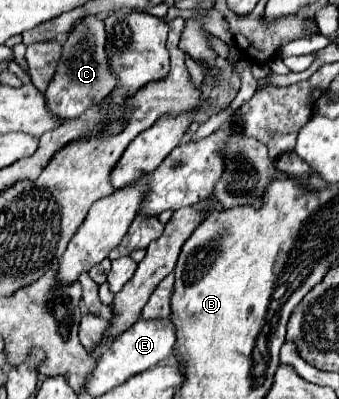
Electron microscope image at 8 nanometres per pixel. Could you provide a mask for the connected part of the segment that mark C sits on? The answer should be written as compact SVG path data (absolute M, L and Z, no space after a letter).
M86 16L82 18L82 24L72 28L64 42L64 52L58 64L58 74L54 76L54 82L50 82L44 98L46 98L46 108L54 118L68 120L100 98L104 98L112 86L114 86L114 74L110 74L108 58L106 58L106 34L104 34L104 22L98 16Z

